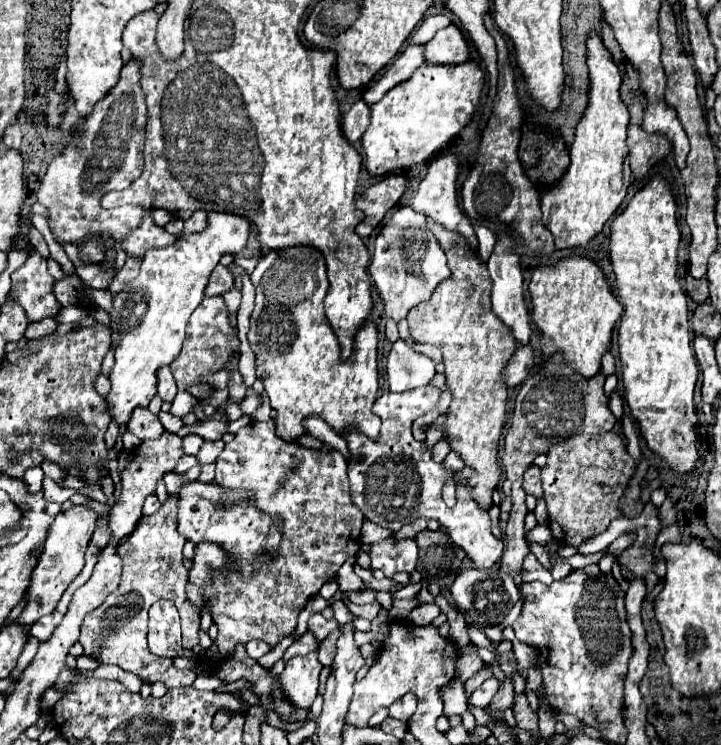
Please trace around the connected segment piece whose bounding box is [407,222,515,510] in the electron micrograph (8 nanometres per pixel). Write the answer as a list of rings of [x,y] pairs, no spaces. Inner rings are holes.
[[[433,222],[429,230],[441,242],[441,248],[449,256],[451,278],[441,282],[433,292],[433,298],[425,306],[417,306],[407,316],[409,334],[415,342],[437,346],[443,352],[447,388],[453,396],[443,424],[443,438],[451,450],[461,456],[465,466],[473,468],[473,476],[467,478],[471,498],[483,508],[491,508],[491,494],[499,486],[501,466],[497,462],[497,446],[505,422],[507,386],[501,384],[501,370],[515,352],[515,342],[509,338],[509,330],[497,322],[497,316],[489,310],[489,272],[487,266],[465,250],[465,242],[447,230],[437,230]]]

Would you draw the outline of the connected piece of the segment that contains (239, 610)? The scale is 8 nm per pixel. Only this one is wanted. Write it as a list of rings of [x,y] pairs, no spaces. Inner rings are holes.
[[[253,420],[245,428],[241,428],[235,434],[233,442],[225,444],[225,450],[221,452],[215,464],[217,464],[215,482],[227,490],[225,502],[229,504],[251,502],[257,510],[269,514],[273,522],[277,524],[283,522],[283,534],[281,534],[283,538],[275,558],[265,554],[257,562],[253,562],[253,574],[249,578],[241,574],[241,566],[219,544],[213,542],[197,544],[193,556],[193,568],[189,570],[187,598],[193,606],[201,608],[205,604],[207,610],[211,612],[211,618],[219,628],[217,644],[223,656],[227,654],[231,656],[237,644],[247,644],[253,638],[263,640],[271,648],[275,648],[285,636],[289,636],[295,630],[299,612],[305,608],[307,600],[313,598],[313,594],[317,594],[325,582],[337,576],[337,570],[347,558],[359,552],[361,546],[359,534],[365,516],[349,496],[345,458],[337,450],[323,454],[321,450],[311,450],[305,446],[289,446],[287,442],[281,442],[281,438],[277,438],[275,434],[273,420],[267,422]]]

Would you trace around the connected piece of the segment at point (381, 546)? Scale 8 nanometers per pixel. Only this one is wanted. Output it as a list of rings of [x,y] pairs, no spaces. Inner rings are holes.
[[[393,536],[381,540],[371,546],[371,568],[383,570],[387,578],[397,572],[411,574],[417,564],[417,544],[415,540],[401,540],[395,542]]]

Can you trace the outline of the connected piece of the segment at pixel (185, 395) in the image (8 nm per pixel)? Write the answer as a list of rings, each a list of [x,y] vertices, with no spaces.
[[[178,391],[169,412],[175,416],[183,417],[191,412],[193,404],[197,401],[186,391]]]

